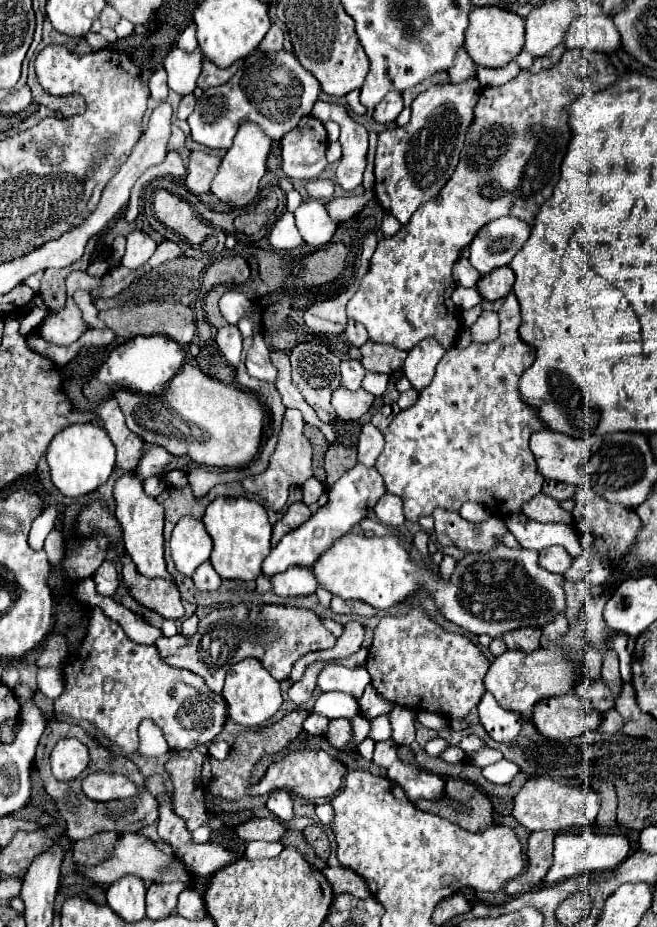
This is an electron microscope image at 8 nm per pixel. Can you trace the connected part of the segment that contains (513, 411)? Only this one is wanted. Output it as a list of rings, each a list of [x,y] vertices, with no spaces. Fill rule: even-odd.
[[[509,294],[499,310],[499,338],[487,344],[471,342],[467,348],[453,348],[447,352],[437,366],[433,382],[419,392],[415,406],[401,410],[383,432],[385,448],[375,468],[387,484],[387,492],[403,498],[407,520],[417,522],[417,518],[431,516],[437,508],[457,512],[463,500],[485,504],[493,516],[505,518],[509,514],[519,514],[527,500],[541,494],[545,478],[537,472],[537,464],[529,450],[529,438],[533,432],[547,430],[547,426],[539,420],[539,410],[531,408],[531,404],[519,396],[519,380],[535,360],[535,348],[521,340],[519,326],[519,302]]]

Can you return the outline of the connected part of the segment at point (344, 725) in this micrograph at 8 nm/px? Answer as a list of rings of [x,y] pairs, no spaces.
[[[341,718],[341,720],[331,720],[331,722],[329,722],[327,740],[334,748],[338,750],[345,748],[351,741],[351,736],[353,736],[351,724],[349,724],[345,718]]]

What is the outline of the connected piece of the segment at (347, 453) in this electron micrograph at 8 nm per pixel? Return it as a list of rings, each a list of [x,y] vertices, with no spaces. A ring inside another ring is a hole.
[[[331,444],[325,454],[325,472],[327,472],[327,486],[335,484],[345,470],[353,468],[357,462],[357,450],[343,444]]]

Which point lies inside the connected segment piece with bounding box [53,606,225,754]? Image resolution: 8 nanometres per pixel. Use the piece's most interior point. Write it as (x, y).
(115, 684)

